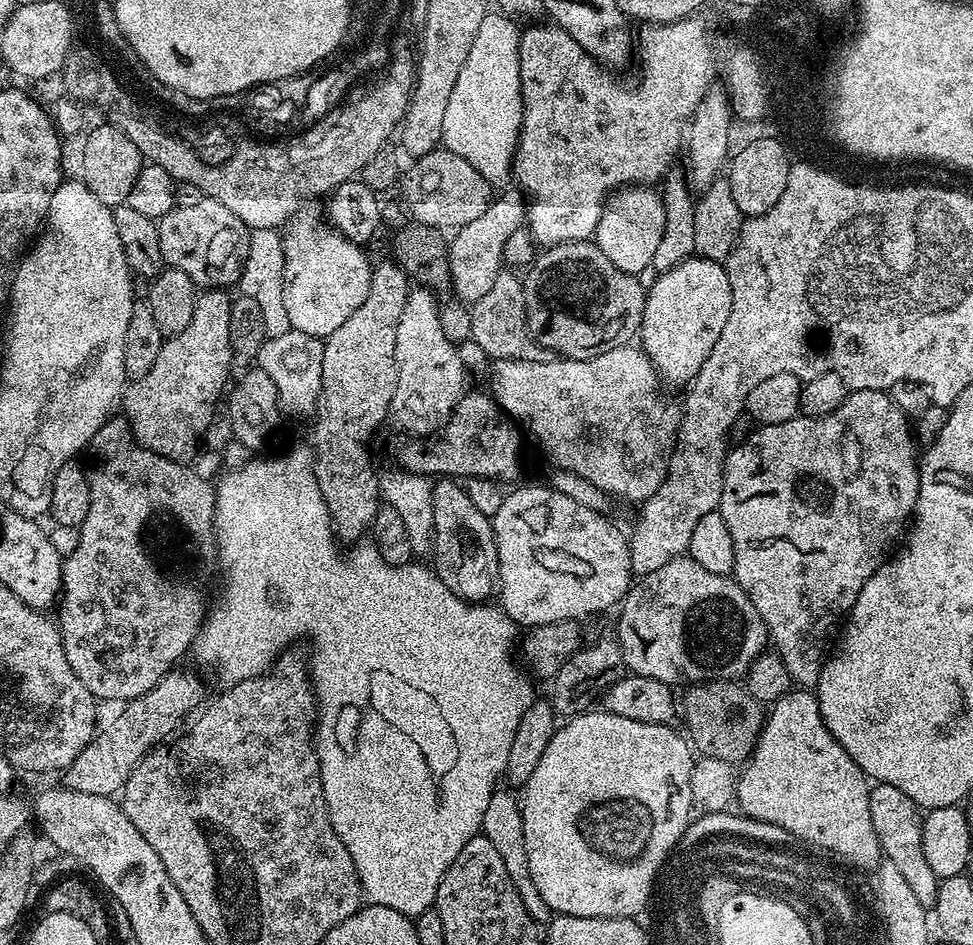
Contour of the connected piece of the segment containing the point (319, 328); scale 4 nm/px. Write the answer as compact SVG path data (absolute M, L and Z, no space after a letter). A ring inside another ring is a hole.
M316 206L299 208L282 232L283 306L291 329L327 338L362 306L362 302L366 302L374 264L373 261L368 261L365 249L361 245L347 240L335 227L326 223L321 209L319 212L312 207Z

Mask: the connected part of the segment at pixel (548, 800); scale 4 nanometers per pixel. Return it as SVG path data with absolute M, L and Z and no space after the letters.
M589 710L571 717L561 723L556 733L550 738L550 746L542 753L538 766L534 766L534 774L522 785L522 830L526 838L526 858L530 866L530 878L534 886L538 886L538 894L551 908L553 913L562 916L585 916L598 918L606 914L626 914L637 916L642 906L647 904L651 888L655 882L655 874L663 859L672 854L678 838L687 830L694 816L691 796L691 772L694 763L694 752L689 741L675 732L675 727L666 724L638 722L634 718L622 718L613 712Z

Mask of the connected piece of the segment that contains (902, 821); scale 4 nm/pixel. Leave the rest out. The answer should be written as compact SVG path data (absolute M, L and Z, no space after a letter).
M873 783L868 793L870 798L870 822L874 822L874 834L878 834L880 851L906 877L906 883L914 889L914 895L922 906L929 910L936 907L936 891L940 881L936 879L934 870L926 863L926 854L922 854L922 826L924 816L919 806L902 790L894 790L894 786Z

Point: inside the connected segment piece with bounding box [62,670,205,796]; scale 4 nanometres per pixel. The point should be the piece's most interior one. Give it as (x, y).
(105, 764)

